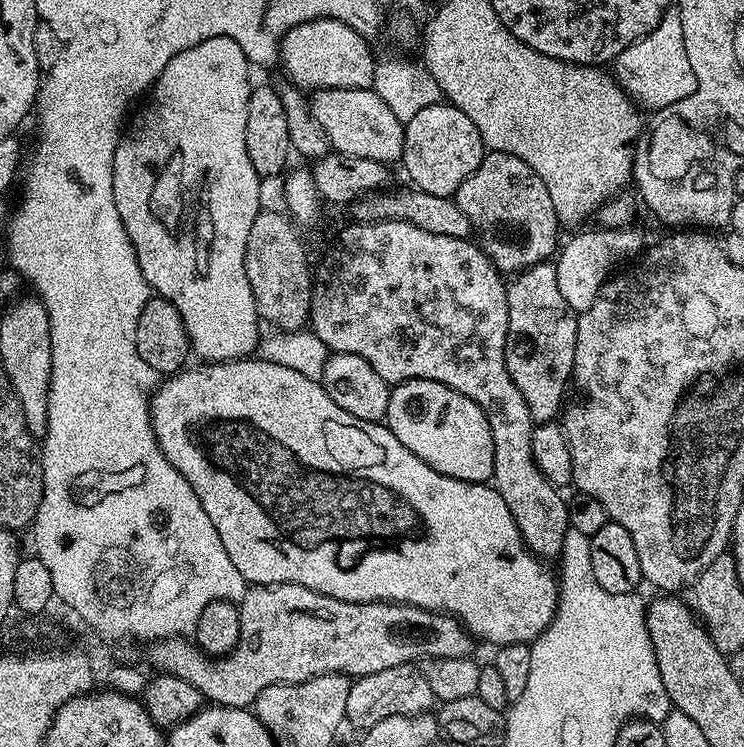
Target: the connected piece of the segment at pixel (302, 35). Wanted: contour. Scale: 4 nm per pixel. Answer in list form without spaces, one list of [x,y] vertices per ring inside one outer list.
[[[307,20],[305,24],[294,26],[284,33],[282,41],[282,65],[291,83],[301,90],[326,88],[326,80],[364,80],[364,72],[375,74],[378,60],[372,57],[369,41],[362,34],[358,34],[350,26],[337,20]]]

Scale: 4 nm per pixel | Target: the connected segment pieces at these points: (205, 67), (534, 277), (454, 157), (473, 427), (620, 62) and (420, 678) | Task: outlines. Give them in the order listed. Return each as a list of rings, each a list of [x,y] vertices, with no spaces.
[[[219,36],[218,38],[206,38],[202,42],[198,42],[186,50],[182,50],[182,54],[178,54],[174,58],[170,58],[170,62],[166,62],[166,70],[162,70],[160,76],[156,79],[154,87],[151,89],[150,97],[152,96],[152,101],[150,101],[149,104],[141,110],[140,117],[138,117],[137,120],[129,126],[129,128],[127,125],[126,135],[116,141],[116,149],[114,150],[114,170],[112,171],[114,206],[118,206],[118,214],[122,218],[124,229],[126,230],[126,234],[130,238],[130,242],[136,251],[136,261],[138,262],[138,266],[142,266],[142,274],[146,278],[149,289],[151,289],[155,295],[171,302],[171,304],[178,310],[178,314],[182,314],[182,322],[186,326],[186,334],[188,335],[188,342],[191,351],[195,353],[195,355],[197,352],[197,354],[201,356],[199,359],[204,362],[215,362],[218,360],[243,360],[251,357],[253,353],[257,351],[257,344],[259,344],[262,339],[262,332],[260,332],[260,328],[262,329],[260,313],[256,310],[254,294],[250,290],[250,282],[246,278],[246,270],[244,269],[246,237],[250,235],[250,225],[254,223],[254,218],[262,211],[259,204],[259,184],[262,177],[256,173],[254,165],[250,163],[250,154],[246,154],[246,106],[248,105],[248,99],[250,98],[250,94],[253,90],[253,85],[251,83],[248,84],[248,71],[250,71],[248,56],[242,50],[242,46],[238,46],[238,42],[234,38],[226,38],[225,36]]]
[[[552,262],[536,264],[525,272],[519,273],[516,280],[507,285],[508,290],[508,329],[506,330],[506,370],[510,370],[510,378],[518,390],[522,390],[522,398],[526,398],[526,406],[530,410],[533,421],[552,422],[561,415],[565,407],[564,391],[572,380],[574,366],[574,346],[576,345],[577,313],[562,298],[558,291],[558,274]]]
[[[437,102],[426,106],[426,110],[418,110],[404,125],[404,172],[426,194],[455,197],[458,186],[478,170],[484,155],[486,149],[478,126],[453,104]]]
[[[404,380],[390,391],[386,426],[426,466],[466,482],[483,484],[492,480],[494,438],[486,414],[466,394],[433,380]]]
[[[679,7],[669,8],[668,13],[650,30],[648,36],[643,36],[638,42],[634,42],[614,61],[614,75],[621,88],[632,97],[637,105],[659,110],[678,102],[682,98],[690,98],[690,94],[696,92],[696,79],[694,78],[694,66],[690,66],[690,57],[686,55],[686,42],[682,38],[682,14]]]
[[[403,664],[390,670],[378,670],[378,674],[370,674],[352,680],[350,698],[346,698],[346,720],[350,725],[367,730],[384,718],[391,716],[418,716],[433,711],[434,697],[430,690],[430,682],[415,667]]]

